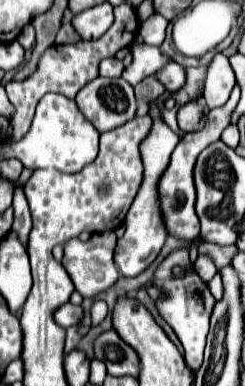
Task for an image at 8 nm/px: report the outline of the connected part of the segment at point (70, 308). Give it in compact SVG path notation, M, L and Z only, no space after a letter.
M62 304L62 308L56 308L54 312L54 320L58 326L68 328L68 326L78 326L82 320L82 308L74 306L74 304Z

